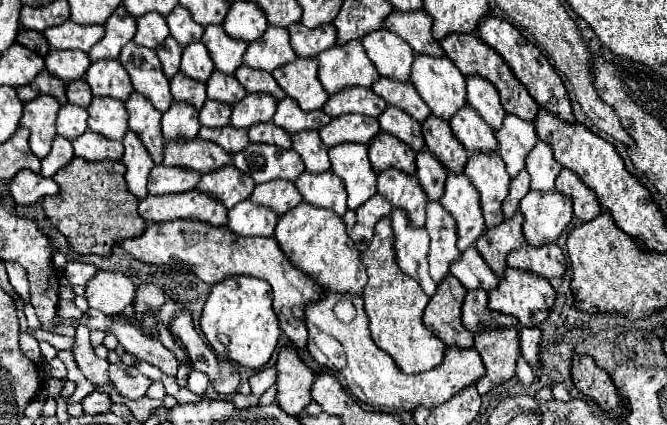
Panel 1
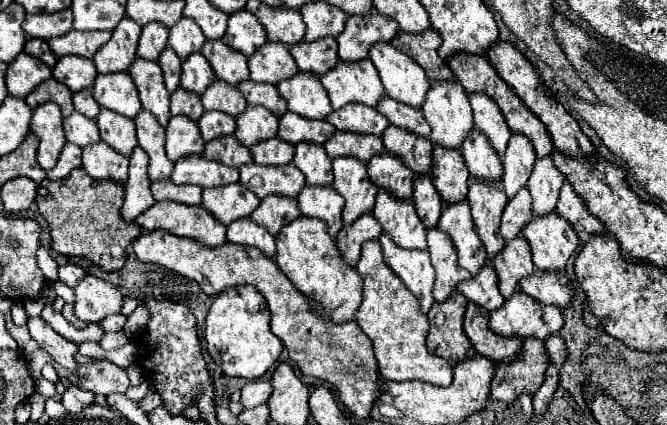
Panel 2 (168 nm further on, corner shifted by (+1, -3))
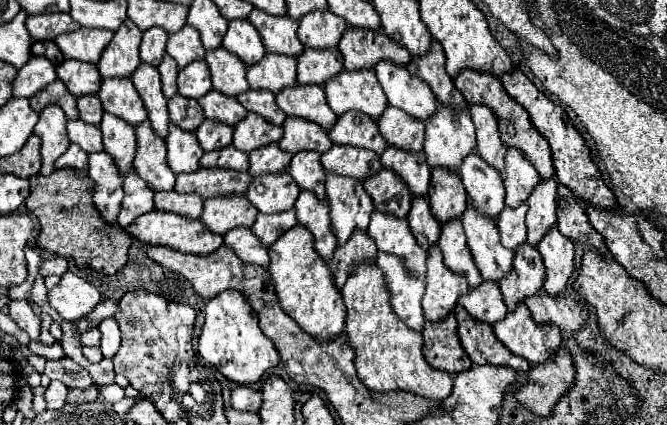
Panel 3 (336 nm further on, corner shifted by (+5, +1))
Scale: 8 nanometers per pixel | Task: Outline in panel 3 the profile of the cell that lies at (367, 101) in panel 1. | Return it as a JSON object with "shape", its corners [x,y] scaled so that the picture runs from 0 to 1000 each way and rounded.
{"shape":[[[522,264],[504,282],[498,306],[492,311],[501,339],[513,344],[537,344],[561,353],[564,362],[573,362],[579,348],[579,334],[558,278],[552,278],[543,264]]]}

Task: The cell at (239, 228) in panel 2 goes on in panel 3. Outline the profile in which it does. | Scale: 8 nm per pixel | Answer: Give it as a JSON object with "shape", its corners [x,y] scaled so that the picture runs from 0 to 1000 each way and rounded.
{"shape":[[[351,536],[336,555],[336,574],[354,593],[363,616],[402,631],[402,588],[378,551],[375,536]]]}

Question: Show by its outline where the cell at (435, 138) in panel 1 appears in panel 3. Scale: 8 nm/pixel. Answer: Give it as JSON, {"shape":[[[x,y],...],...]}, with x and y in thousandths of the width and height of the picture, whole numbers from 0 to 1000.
{"shape":[[[651,395],[645,419],[642,480],[651,513],[660,527],[669,527],[675,518],[690,518],[702,480],[702,461],[690,419],[675,400]]]}

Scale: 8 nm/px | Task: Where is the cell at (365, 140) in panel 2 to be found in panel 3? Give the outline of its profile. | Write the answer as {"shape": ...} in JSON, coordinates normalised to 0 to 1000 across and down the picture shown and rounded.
{"shape":[[[498,344],[480,372],[489,405],[507,414],[525,414],[534,424],[546,424],[558,409],[558,400],[570,400],[570,372],[558,353],[531,348],[531,344]]]}

